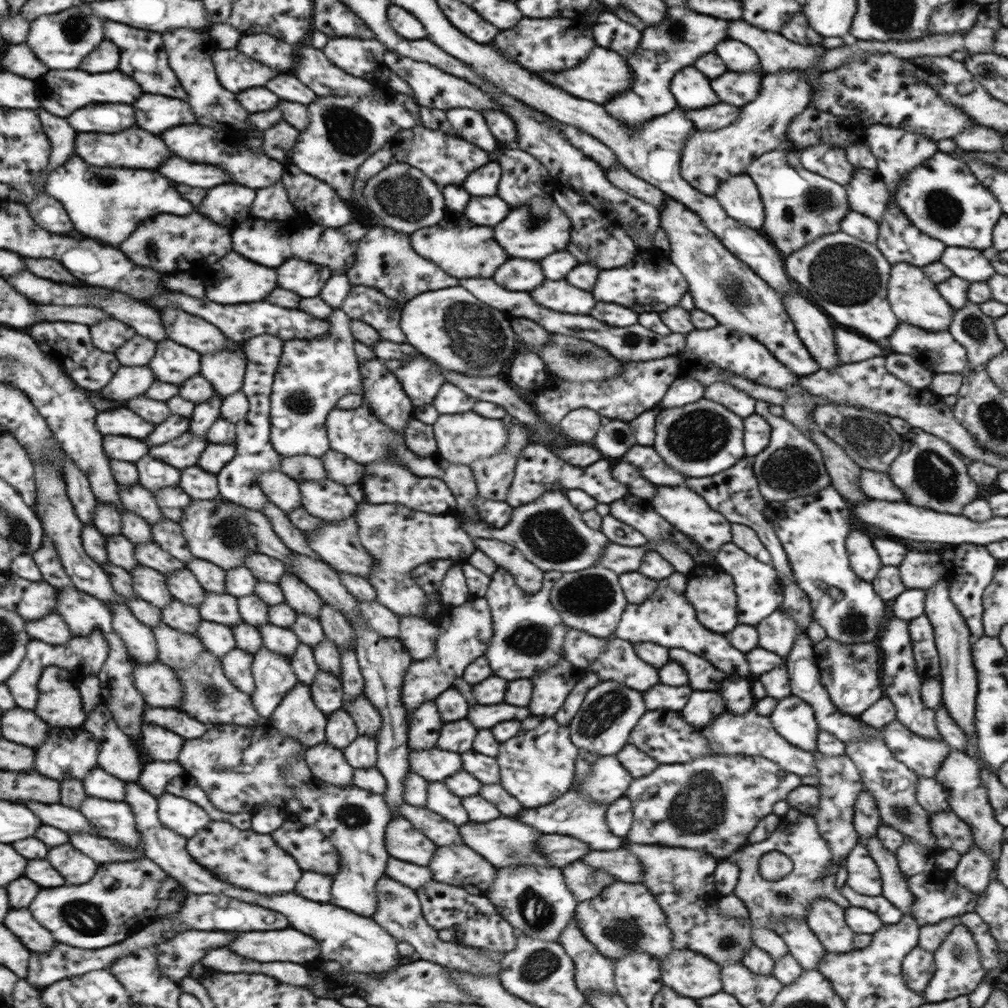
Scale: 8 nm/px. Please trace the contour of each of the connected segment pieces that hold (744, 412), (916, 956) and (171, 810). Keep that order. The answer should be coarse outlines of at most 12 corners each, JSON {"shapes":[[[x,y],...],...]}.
{"shapes":[[[722,382],[705,386],[703,398],[722,404],[743,419],[757,401]],[[917,946],[903,958],[905,985],[922,993],[935,971],[933,952]],[[165,793],[161,823],[187,839],[213,822],[201,805]]]}

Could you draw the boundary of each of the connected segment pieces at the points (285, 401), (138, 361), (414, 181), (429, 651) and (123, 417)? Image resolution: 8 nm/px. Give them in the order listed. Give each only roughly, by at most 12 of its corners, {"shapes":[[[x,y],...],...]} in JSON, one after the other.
{"shapes":[[[353,319],[286,340],[271,386],[280,455],[331,451],[338,399],[363,397]],[[136,333],[115,355],[122,365],[152,362],[158,342]],[[394,161],[362,194],[379,224],[408,236],[440,223],[440,187]],[[399,616],[399,641],[413,661],[436,652],[440,627]],[[126,406],[98,412],[103,436],[147,440],[155,425]]]}

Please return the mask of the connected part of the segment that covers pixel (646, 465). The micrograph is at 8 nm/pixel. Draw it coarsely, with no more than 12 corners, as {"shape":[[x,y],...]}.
{"shape":[[636,444],[622,458],[658,486],[685,484],[652,447]]}

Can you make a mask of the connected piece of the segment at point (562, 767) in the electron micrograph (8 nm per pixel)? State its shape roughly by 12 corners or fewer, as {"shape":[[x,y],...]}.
{"shape":[[532,715],[500,743],[500,785],[524,809],[573,786],[569,726]]}

